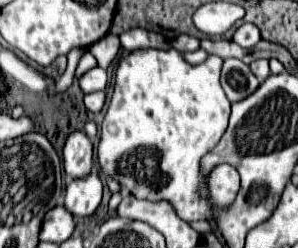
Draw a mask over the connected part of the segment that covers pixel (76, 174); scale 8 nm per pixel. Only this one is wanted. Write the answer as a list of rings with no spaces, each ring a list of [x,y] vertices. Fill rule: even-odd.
[[[74,131],[68,135],[64,145],[64,171],[72,179],[88,177],[92,171],[92,141],[84,131]]]

